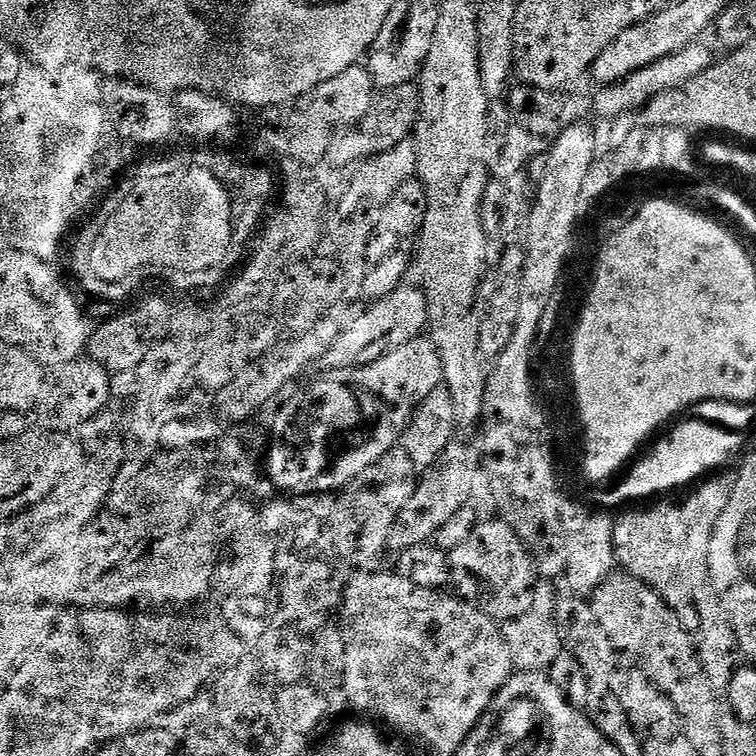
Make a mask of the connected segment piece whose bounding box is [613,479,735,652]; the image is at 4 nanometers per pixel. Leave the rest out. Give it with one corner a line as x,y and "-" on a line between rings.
711,480
704,482
709,484
701,483
701,488
685,504
676,504
673,508
652,508
649,512
628,512
621,520
617,519
613,530
613,546
619,567
627,575
636,576
643,584
649,584
676,611
683,628
694,638
706,636
716,651
724,652
728,647
733,647
735,632
723,601
718,600
710,584
712,574
708,566
708,547
726,510
730,488
720,480

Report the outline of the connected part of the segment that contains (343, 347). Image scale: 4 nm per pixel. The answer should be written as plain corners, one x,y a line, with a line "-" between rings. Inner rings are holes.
401,286
395,288
389,296
383,296
381,300
371,301
369,308
361,314
360,320
353,324
343,325
338,342
328,351
327,363
332,368
361,368
378,358
387,356
398,346
402,346
411,340
421,339
420,332
429,327
428,300
424,296
423,287
407,288

